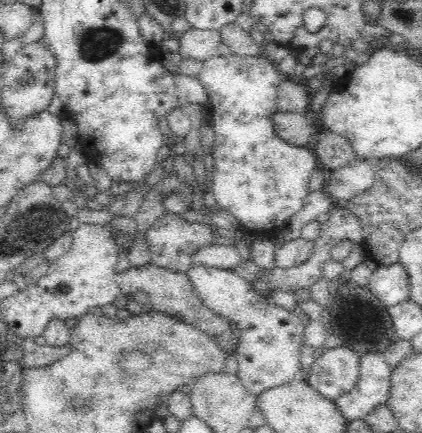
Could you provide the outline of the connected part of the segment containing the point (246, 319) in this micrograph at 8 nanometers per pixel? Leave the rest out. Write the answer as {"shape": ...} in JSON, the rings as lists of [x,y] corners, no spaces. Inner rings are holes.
{"shape":[[[191,264],[184,274],[206,307],[237,323],[241,329],[237,345],[237,376],[250,393],[257,396],[262,391],[299,378],[302,366],[300,346],[305,327],[296,312],[274,306],[266,296],[256,294],[250,282],[233,270]]]}

